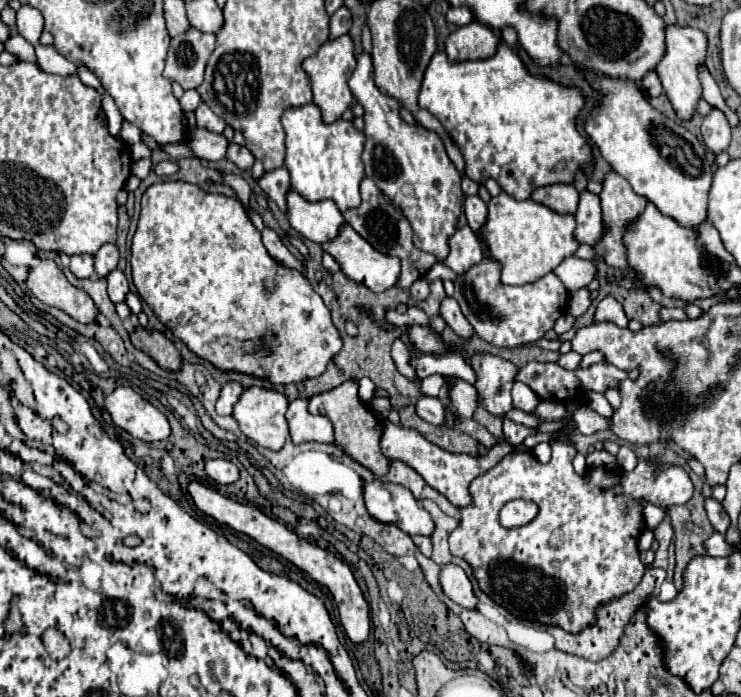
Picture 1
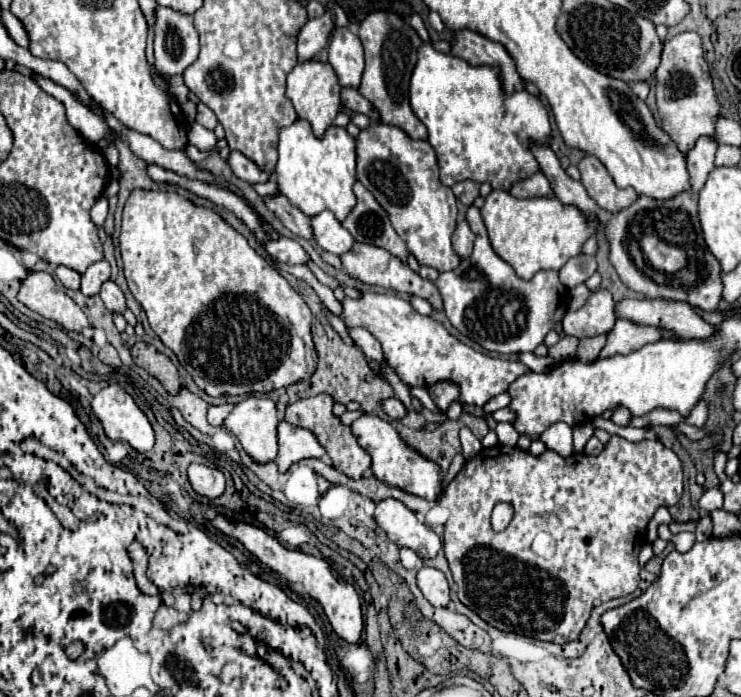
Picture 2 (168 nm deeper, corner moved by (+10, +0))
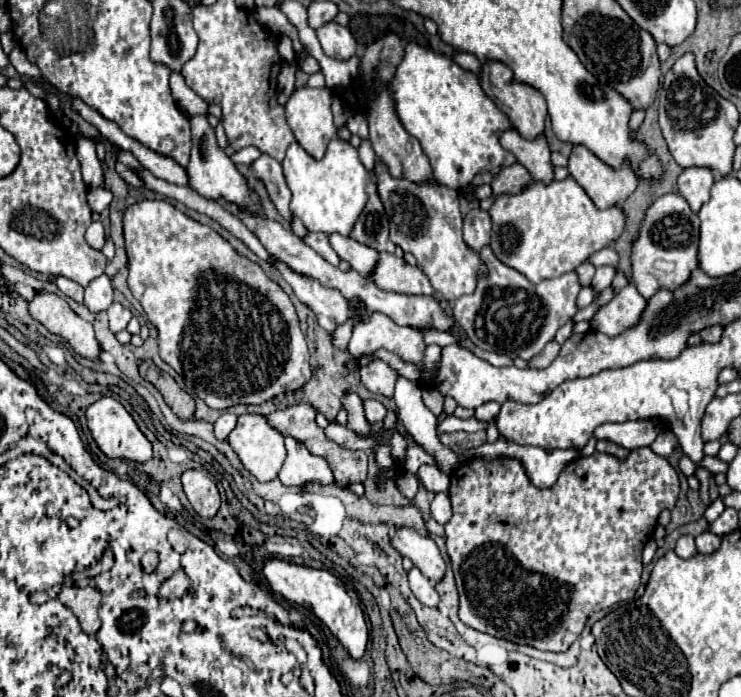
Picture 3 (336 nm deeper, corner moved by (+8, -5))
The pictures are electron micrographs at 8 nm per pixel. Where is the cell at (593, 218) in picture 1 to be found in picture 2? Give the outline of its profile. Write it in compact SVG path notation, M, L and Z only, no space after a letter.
M532 141L530 151L536 157L540 171L550 181L554 195L562 203L576 205L590 219L594 219L594 215L600 219L600 225L604 227L610 241L610 261L616 267L624 285L646 297L686 301L706 313L714 313L718 309L722 297L720 263L704 243L704 235L698 223L698 205L690 193L684 191L682 195L664 201L642 195L630 207L618 213L602 211L588 197L582 183L572 181L566 175L566 171L560 167L556 153L548 145L538 145Z

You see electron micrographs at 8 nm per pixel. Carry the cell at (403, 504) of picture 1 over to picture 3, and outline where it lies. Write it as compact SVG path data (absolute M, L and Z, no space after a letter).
M398 526L394 528L390 542L402 556L408 556L426 578L440 580L444 576L446 564L436 542L428 534L420 534L408 526Z

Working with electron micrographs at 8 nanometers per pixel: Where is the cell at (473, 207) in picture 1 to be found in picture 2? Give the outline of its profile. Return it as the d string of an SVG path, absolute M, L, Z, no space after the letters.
M474 205L468 209L466 221L476 233L474 251L452 273L440 273L436 281L446 317L462 335L476 341L486 351L504 355L534 351L564 315L564 285L558 279L558 271L540 271L532 281L520 279L490 247L480 211Z

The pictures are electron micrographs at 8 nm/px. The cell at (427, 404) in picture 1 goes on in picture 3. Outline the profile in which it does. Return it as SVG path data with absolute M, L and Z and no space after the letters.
M374 398L364 402L364 410L366 410L366 416L368 416L370 422L384 422L384 418L388 414L386 406L380 400L374 400Z

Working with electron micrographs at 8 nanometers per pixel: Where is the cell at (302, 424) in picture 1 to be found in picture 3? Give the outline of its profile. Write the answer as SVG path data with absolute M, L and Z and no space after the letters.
M286 436L288 456L278 474L280 482L286 486L302 486L306 482L330 484L334 482L334 474L328 462L322 456L310 454L310 450L292 436Z

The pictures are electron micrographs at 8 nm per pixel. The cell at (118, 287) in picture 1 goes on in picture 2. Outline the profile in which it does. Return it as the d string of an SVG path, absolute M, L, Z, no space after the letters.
M106 281L102 285L102 291L100 291L100 297L104 301L104 305L112 311L112 313L124 313L126 311L126 299L124 299L124 293L120 291L120 287L114 283L114 281Z

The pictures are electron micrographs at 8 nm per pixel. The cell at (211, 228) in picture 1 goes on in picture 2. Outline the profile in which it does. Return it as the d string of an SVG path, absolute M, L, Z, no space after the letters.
M134 189L124 205L122 211L122 231L120 231L120 253L122 253L122 261L124 261L124 275L128 281L128 287L134 295L134 299L142 305L142 309L146 311L148 323L154 329L154 333L160 337L160 341L170 347L180 365L192 375L194 383L198 385L198 389L206 391L210 397L222 397L222 395L246 395L246 393L270 393L272 389L280 389L280 387L288 387L296 381L304 381L310 379L310 375L314 373L318 355L314 351L314 343L312 343L312 335L310 335L310 319L312 313L308 309L308 305L304 303L304 299L288 285L288 281L272 267L268 265L250 245L248 241L236 233L218 213L214 213L212 209L204 209L204 207L196 207L192 201L180 197L174 191L144 191L144 189Z

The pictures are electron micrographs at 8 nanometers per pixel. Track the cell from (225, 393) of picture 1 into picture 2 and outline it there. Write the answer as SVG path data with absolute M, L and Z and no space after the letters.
M226 403L226 405L216 405L216 407L210 407L208 409L208 423L214 425L214 427L220 427L222 421L226 419L226 415L232 411L232 405Z

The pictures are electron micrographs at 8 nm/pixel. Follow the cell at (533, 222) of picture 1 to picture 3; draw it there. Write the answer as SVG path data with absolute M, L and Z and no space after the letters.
M570 176L562 182L554 180L550 186L532 182L516 196L498 196L490 208L490 218L494 256L534 284L576 270L590 254L608 246L624 230L622 210L618 206L598 210Z

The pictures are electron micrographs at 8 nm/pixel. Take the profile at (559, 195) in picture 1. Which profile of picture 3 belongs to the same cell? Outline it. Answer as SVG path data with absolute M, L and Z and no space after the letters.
M512 164L508 168L502 168L500 174L494 176L492 190L494 190L494 196L500 196L500 194L518 194L526 186L530 186L530 184L532 184L530 172L522 164Z

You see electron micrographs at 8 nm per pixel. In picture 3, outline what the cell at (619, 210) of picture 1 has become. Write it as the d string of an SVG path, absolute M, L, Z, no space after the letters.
M574 146L568 170L600 210L618 206L638 186L638 178L634 176L630 166L614 170L600 158L596 158L586 146Z

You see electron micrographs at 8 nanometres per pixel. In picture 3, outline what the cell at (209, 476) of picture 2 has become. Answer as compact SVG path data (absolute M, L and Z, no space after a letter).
M186 470L182 474L182 486L184 486L184 492L186 492L190 504L202 518L212 518L218 512L218 508L222 504L220 492L218 492L216 484L204 472Z

